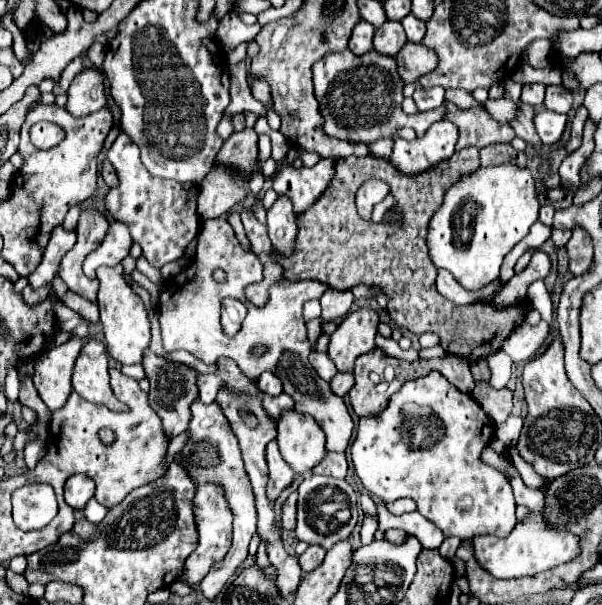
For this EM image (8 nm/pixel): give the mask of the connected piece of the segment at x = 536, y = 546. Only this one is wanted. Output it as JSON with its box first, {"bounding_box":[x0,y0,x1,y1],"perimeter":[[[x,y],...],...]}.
{"bounding_box":[473,447,579,579],"perimeter":[[[487,447],[483,451],[483,461],[491,463],[495,469],[511,475],[511,487],[513,487],[513,495],[515,495],[515,503],[517,505],[525,505],[531,509],[531,515],[525,521],[519,521],[515,525],[515,529],[505,537],[493,537],[493,535],[485,535],[479,539],[473,539],[475,545],[475,557],[481,563],[481,567],[485,567],[493,577],[499,579],[517,579],[517,577],[527,577],[527,575],[537,575],[543,573],[551,567],[557,567],[561,563],[573,561],[579,555],[579,537],[569,533],[569,531],[555,531],[549,527],[545,515],[543,515],[543,505],[545,505],[545,493],[543,489],[529,489],[517,469],[509,463],[509,459],[501,457],[499,453],[495,453],[491,447]]]}

